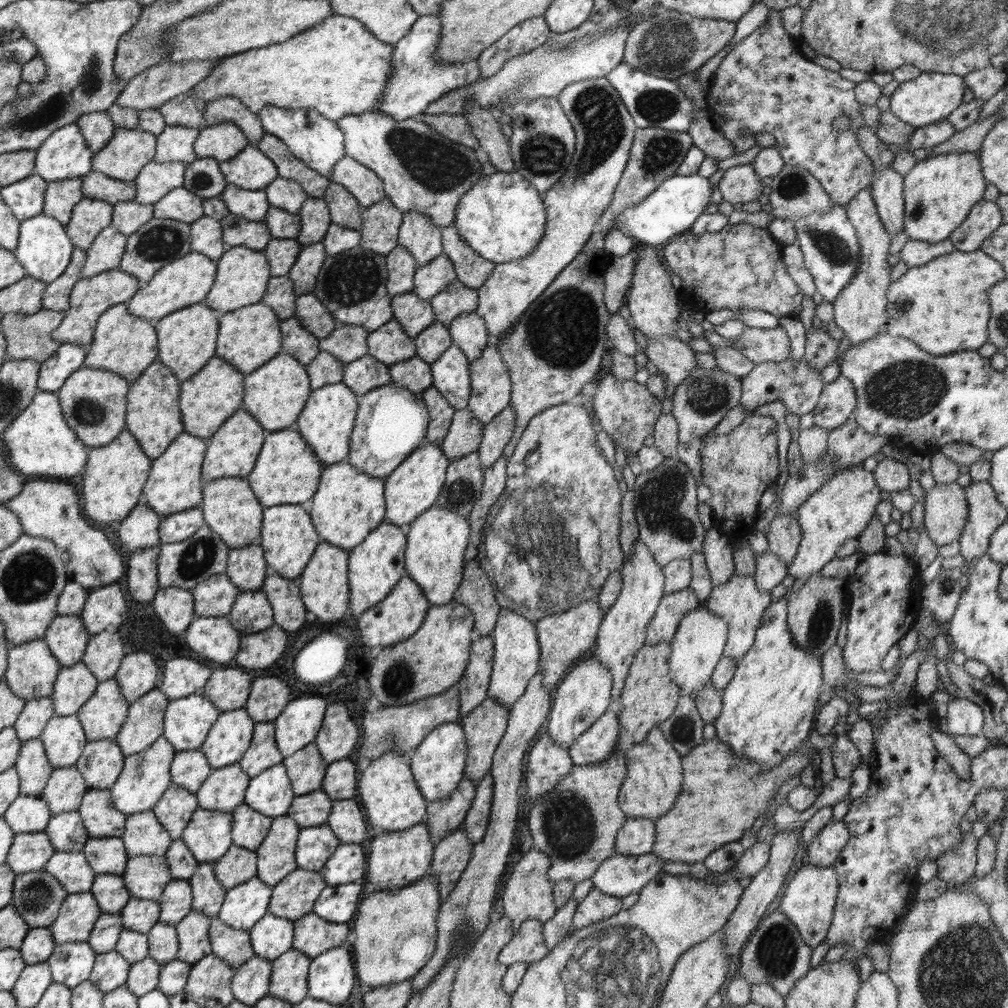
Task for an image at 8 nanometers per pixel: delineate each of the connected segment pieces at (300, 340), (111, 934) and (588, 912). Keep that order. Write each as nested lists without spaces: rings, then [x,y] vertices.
[[[294,316],[280,320],[279,327],[282,333],[282,349],[300,364],[310,364],[321,352],[318,349],[319,339],[306,330]]]
[[[101,913],[95,922],[87,943],[96,953],[115,950],[120,931],[123,929],[121,913]]]
[[[593,887],[588,895],[577,903],[577,909],[573,916],[573,926],[576,929],[587,927],[589,924],[607,919],[622,909],[620,897],[613,897],[600,892]]]

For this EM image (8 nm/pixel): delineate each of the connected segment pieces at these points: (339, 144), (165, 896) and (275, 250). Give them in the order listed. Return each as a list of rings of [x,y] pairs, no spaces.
[[[264,107],[260,111],[264,133],[274,135],[286,144],[290,153],[312,170],[330,179],[333,168],[344,155],[344,134],[330,119],[324,118],[315,109],[282,109]]]
[[[172,879],[157,900],[161,908],[159,922],[175,927],[191,911],[192,895],[187,880]]]
[[[272,238],[262,250],[269,262],[270,276],[288,275],[301,250],[302,246],[296,239]]]

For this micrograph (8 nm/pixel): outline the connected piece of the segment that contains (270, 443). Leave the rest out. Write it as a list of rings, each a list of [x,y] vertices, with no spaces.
[[[294,427],[267,432],[259,456],[246,477],[264,507],[296,504],[307,506],[318,488],[324,464]]]

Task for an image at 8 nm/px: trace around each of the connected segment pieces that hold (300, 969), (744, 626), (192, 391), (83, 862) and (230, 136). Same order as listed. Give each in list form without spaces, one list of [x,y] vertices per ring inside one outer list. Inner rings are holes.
[[[296,949],[287,950],[272,963],[268,995],[297,1005],[307,993],[307,974],[311,959]]]
[[[735,572],[734,576],[728,580],[728,584],[713,586],[712,592],[710,592],[707,599],[709,612],[716,614],[718,618],[722,618],[728,628],[723,656],[733,658],[738,662],[753,645],[762,616],[771,603],[770,594],[758,590],[753,576],[740,576]]]
[[[214,356],[196,374],[181,381],[179,409],[183,416],[183,432],[187,432],[196,438],[208,440],[227,418],[242,409],[245,378],[246,375],[235,369],[231,363],[221,357]]]
[[[55,851],[43,869],[64,887],[68,895],[90,891],[96,875],[83,852]]]
[[[226,121],[200,129],[193,148],[197,158],[211,156],[218,162],[223,163],[234,158],[247,145],[249,145],[248,139],[246,139],[242,130],[233,122]]]

